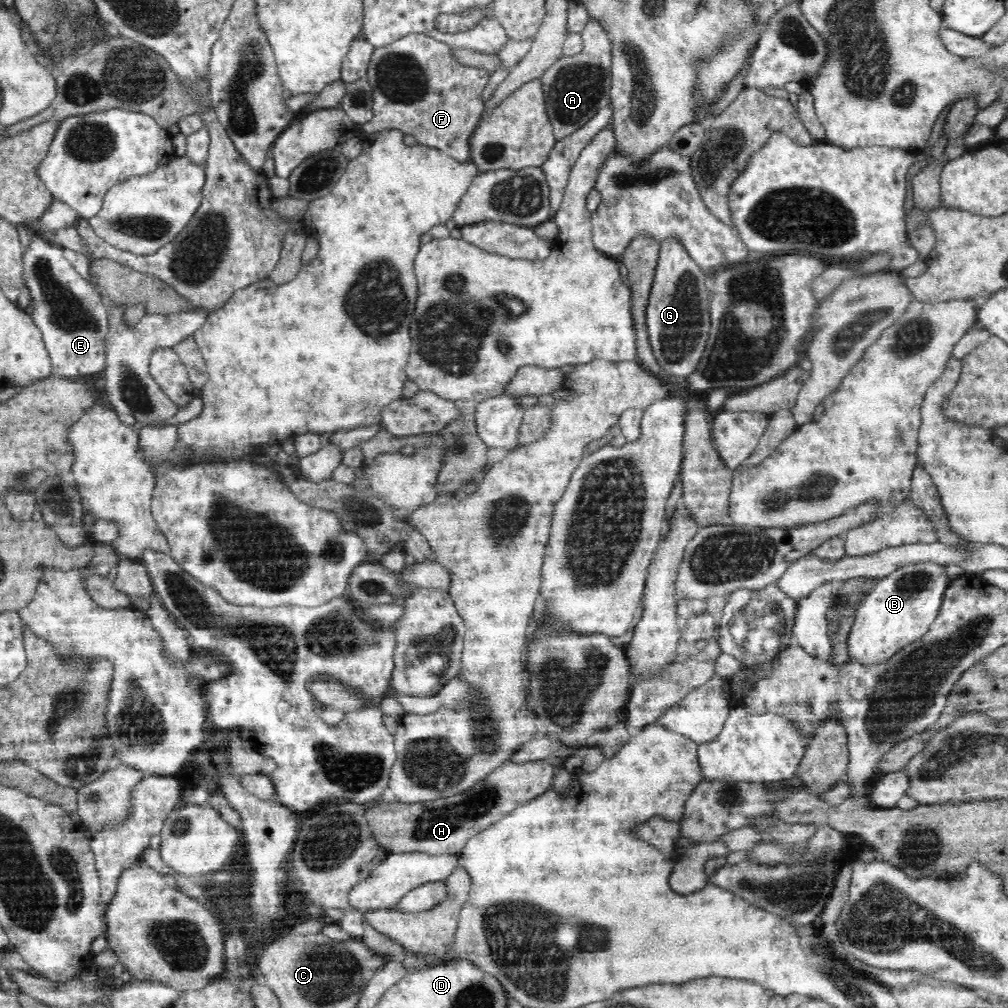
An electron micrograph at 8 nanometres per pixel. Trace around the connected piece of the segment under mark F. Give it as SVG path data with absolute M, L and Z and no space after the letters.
M412 33L385 47L375 48L366 79L373 90L373 119L361 126L361 135L390 129L410 134L420 145L438 147L465 163L470 159L469 139L483 116L483 90L491 73L456 61L449 44Z

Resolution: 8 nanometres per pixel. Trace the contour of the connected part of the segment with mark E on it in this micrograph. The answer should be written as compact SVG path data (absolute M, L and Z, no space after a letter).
M36 232L31 233L23 260L23 283L30 289L35 306L31 317L49 350L51 374L67 379L87 379L102 374L106 366L106 336L109 334L110 319L108 307L94 284L73 268L60 245L47 241Z

